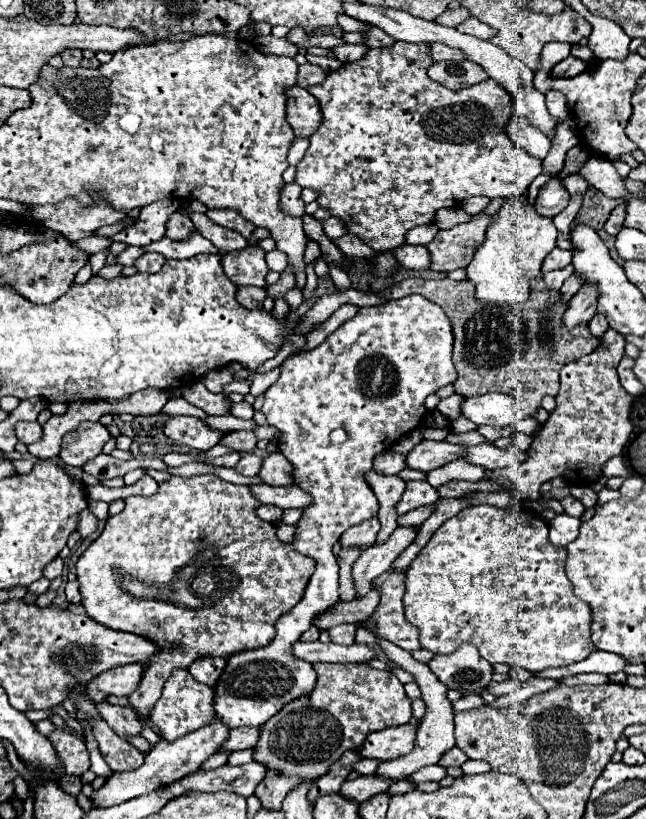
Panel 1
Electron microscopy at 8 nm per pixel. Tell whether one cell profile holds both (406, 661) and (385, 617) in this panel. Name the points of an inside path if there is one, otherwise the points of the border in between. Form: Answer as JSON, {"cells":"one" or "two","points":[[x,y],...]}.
{"cells":"two","points":[[373,615],[379,635],[411,653]]}

